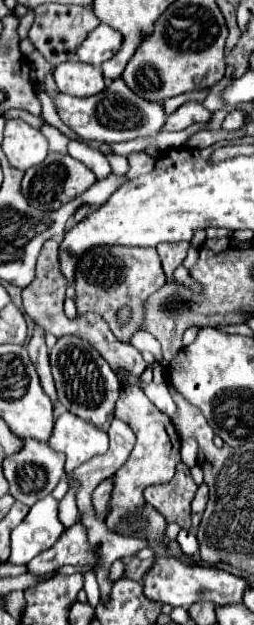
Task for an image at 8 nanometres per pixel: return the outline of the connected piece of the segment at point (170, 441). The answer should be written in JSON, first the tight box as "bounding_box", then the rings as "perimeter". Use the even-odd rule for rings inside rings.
{"bounding_box":[107,385,181,529],"perimeter":[[[123,385],[121,387],[121,397],[117,401],[115,417],[123,419],[129,423],[133,433],[137,435],[137,443],[125,463],[115,473],[115,487],[111,495],[111,513],[109,513],[109,523],[107,527],[113,529],[119,519],[127,513],[137,513],[143,507],[143,489],[147,485],[159,485],[169,481],[175,475],[175,467],[181,461],[181,439],[175,433],[175,427],[171,419],[161,413],[145,395],[141,385]]]}

